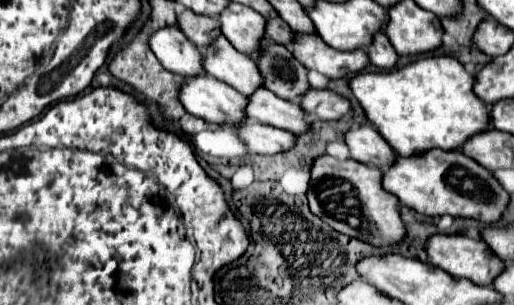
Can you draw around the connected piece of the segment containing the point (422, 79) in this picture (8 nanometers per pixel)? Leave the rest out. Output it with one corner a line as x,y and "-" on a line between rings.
421,57
401,69
355,75
349,81
349,89
363,107
367,121
377,127
397,155
411,155
411,151
427,151
431,147
457,149
467,137
489,127
489,109
473,93
473,75
453,57

